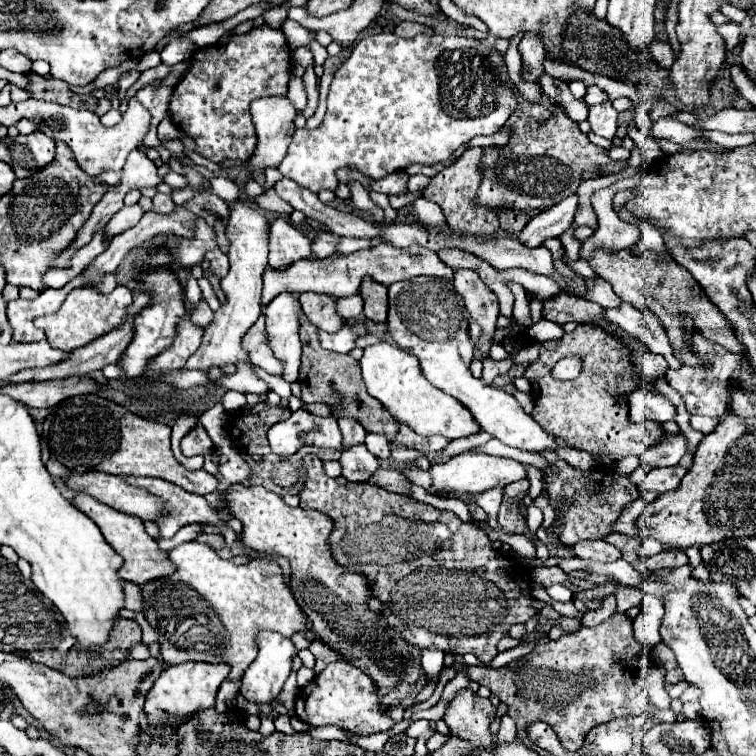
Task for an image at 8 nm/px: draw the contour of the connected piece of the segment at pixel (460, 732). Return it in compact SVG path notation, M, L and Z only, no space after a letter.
M461 688L447 702L443 720L453 734L469 740L477 748L489 750L493 746L495 736L489 732L489 724L493 722L493 706L489 698L481 698L469 688Z

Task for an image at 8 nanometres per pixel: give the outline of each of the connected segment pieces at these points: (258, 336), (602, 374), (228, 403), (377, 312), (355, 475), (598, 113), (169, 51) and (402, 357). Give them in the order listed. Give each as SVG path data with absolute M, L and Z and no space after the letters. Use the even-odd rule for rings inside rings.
M263 314L259 316L257 324L253 324L253 326L245 332L241 344L243 344L243 348L247 350L251 364L263 368L263 370L269 372L269 374L281 376L283 362L275 360L275 358L273 358L273 352L269 350L267 334L265 334L265 316L263 316Z
M575 328L557 340L555 348L545 348L543 342L539 346L539 356L525 370L525 378L531 382L535 408L531 418L553 436L565 438L571 446L597 454L611 454L615 460L621 460L629 454L637 458L651 448L661 436L661 424L643 422L633 424L627 418L627 398L637 388L637 374L631 364L629 350L621 346L611 334L605 330L593 328ZM567 356L579 356L583 362L583 370L573 380L555 380L551 376L553 366Z
M229 390L221 399L221 404L227 413L237 412L245 406L246 396L237 391Z
M365 278L359 290L361 298L365 300L365 316L373 322L385 322L387 320L387 288Z
M363 444L343 448L339 464L349 482L367 482L367 478L379 468L379 460Z
M607 100L605 104L590 107L587 120L590 123L591 130L597 136L613 140L615 132L617 132L617 116L619 114L613 110L611 102Z
M173 40L161 50L161 62L169 64L169 66L179 64L191 56L193 48L195 48L195 44L189 40Z
M381 340L379 344L367 346L363 350L363 358L359 360L363 370L363 380L373 398L377 398L399 422L411 426L419 436L445 436L447 440L455 440L461 436L475 434L479 430L471 412L453 396L437 390L423 374L417 358L405 354L405 350L395 344Z

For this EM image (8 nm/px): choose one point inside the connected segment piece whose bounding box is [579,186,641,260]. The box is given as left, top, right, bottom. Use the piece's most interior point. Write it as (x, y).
(613, 234)

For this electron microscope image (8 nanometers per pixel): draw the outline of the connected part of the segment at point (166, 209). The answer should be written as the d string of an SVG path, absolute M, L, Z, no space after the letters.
M155 194L153 196L153 212L157 214L173 214L173 210L177 208L177 204L173 202L173 198L169 194Z

